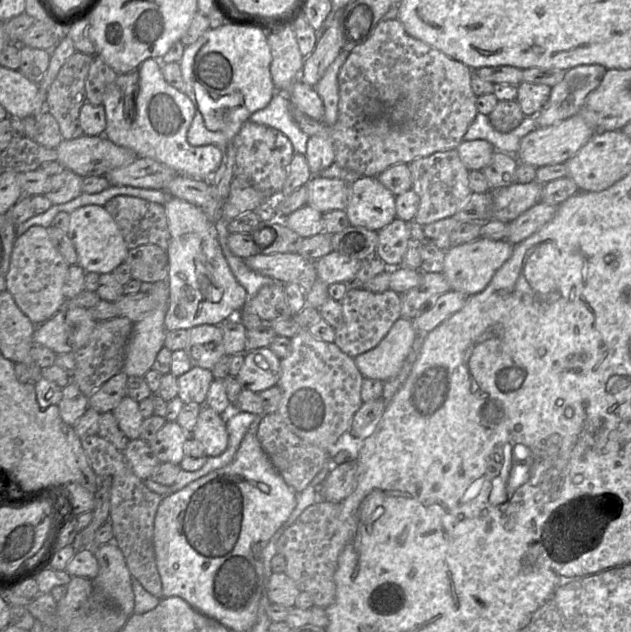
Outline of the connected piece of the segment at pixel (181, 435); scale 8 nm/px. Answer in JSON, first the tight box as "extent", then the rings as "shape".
{"extent":[147,421,190,465],"shape":[[[166,421],[155,437],[147,441],[161,463],[180,465],[184,456],[184,443],[190,438],[176,421]]]}

